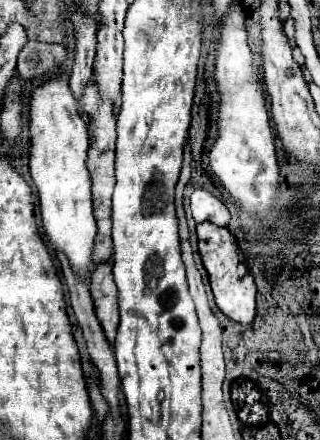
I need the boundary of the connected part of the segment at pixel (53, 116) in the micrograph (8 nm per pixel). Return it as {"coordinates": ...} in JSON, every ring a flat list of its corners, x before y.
{"coordinates":[[59,74,49,78,29,96,29,170,39,192,41,218,49,244,67,254,79,276,89,274,97,234,91,204,91,178,85,166,87,148,87,124,77,112,77,100,69,90,69,76]]}

